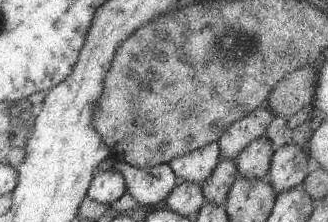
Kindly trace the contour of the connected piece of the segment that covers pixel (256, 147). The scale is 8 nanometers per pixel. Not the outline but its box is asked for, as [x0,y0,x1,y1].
[235,134,273,179]

